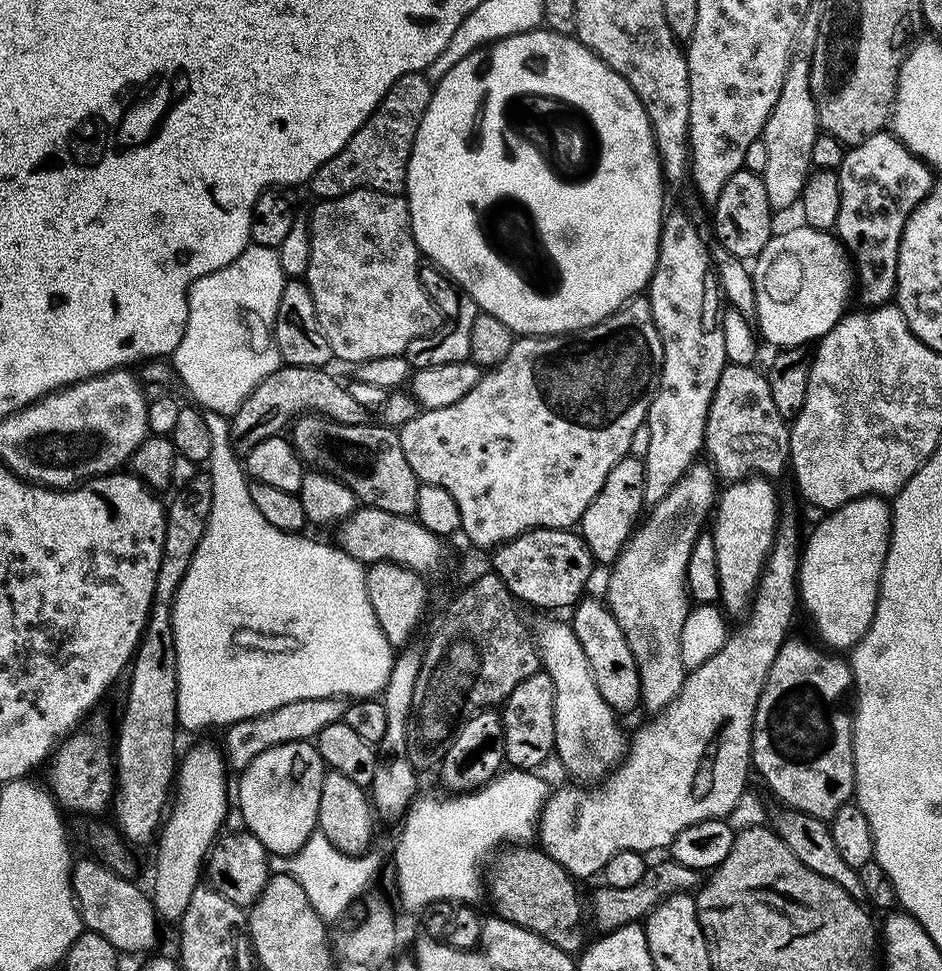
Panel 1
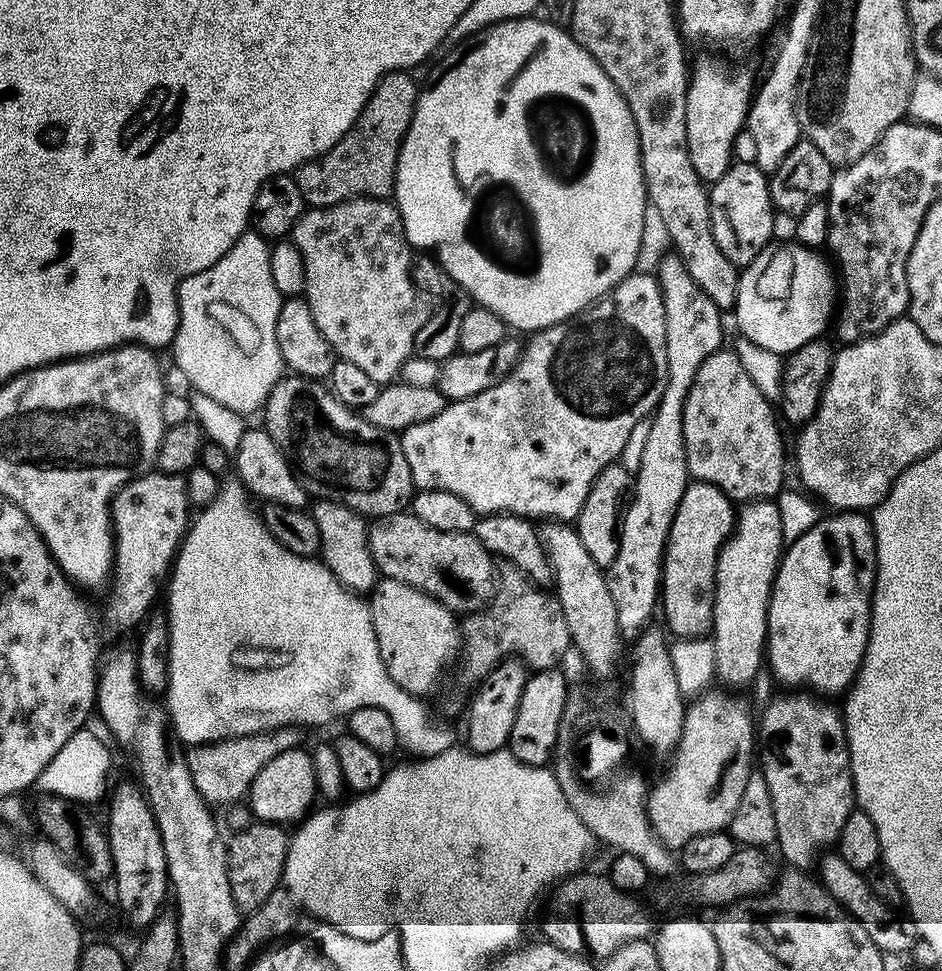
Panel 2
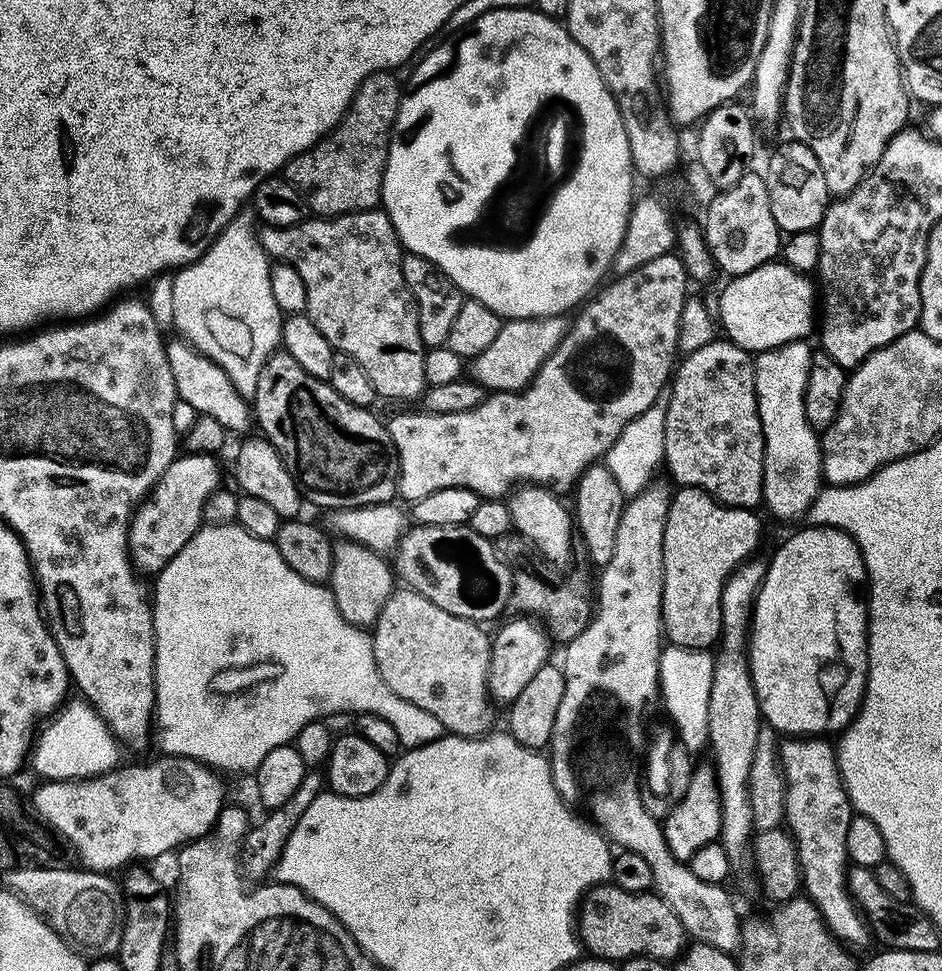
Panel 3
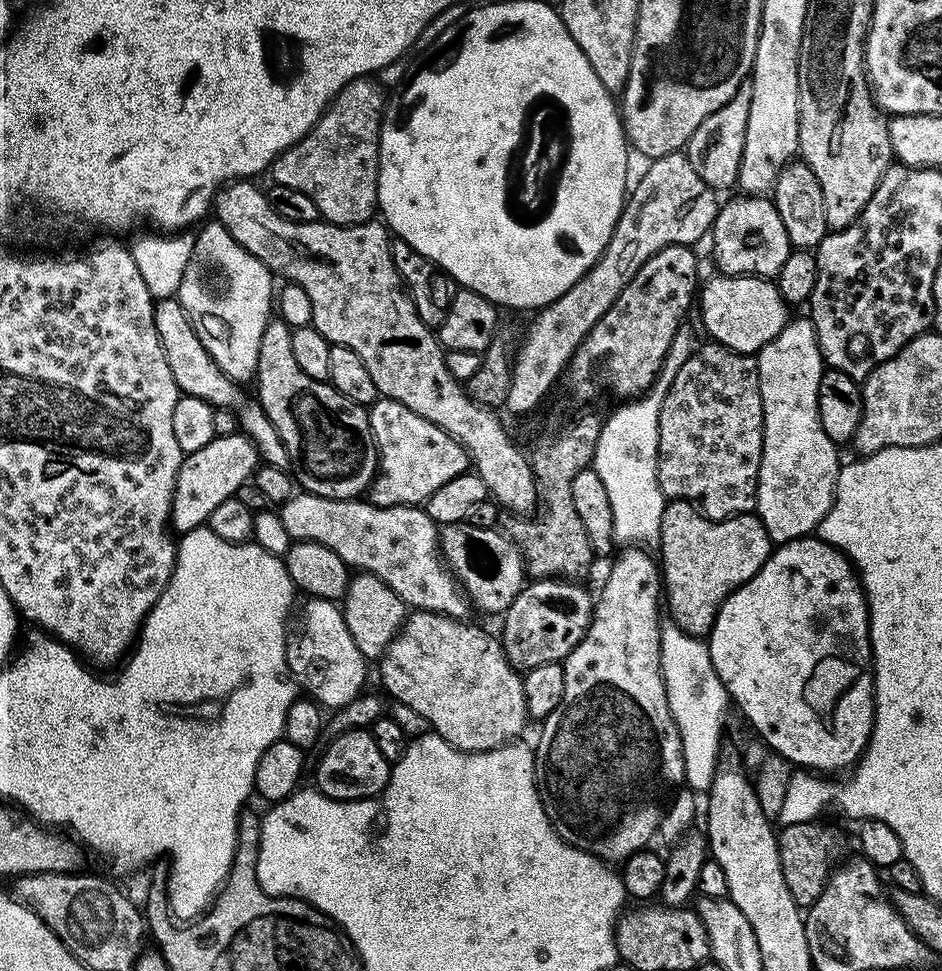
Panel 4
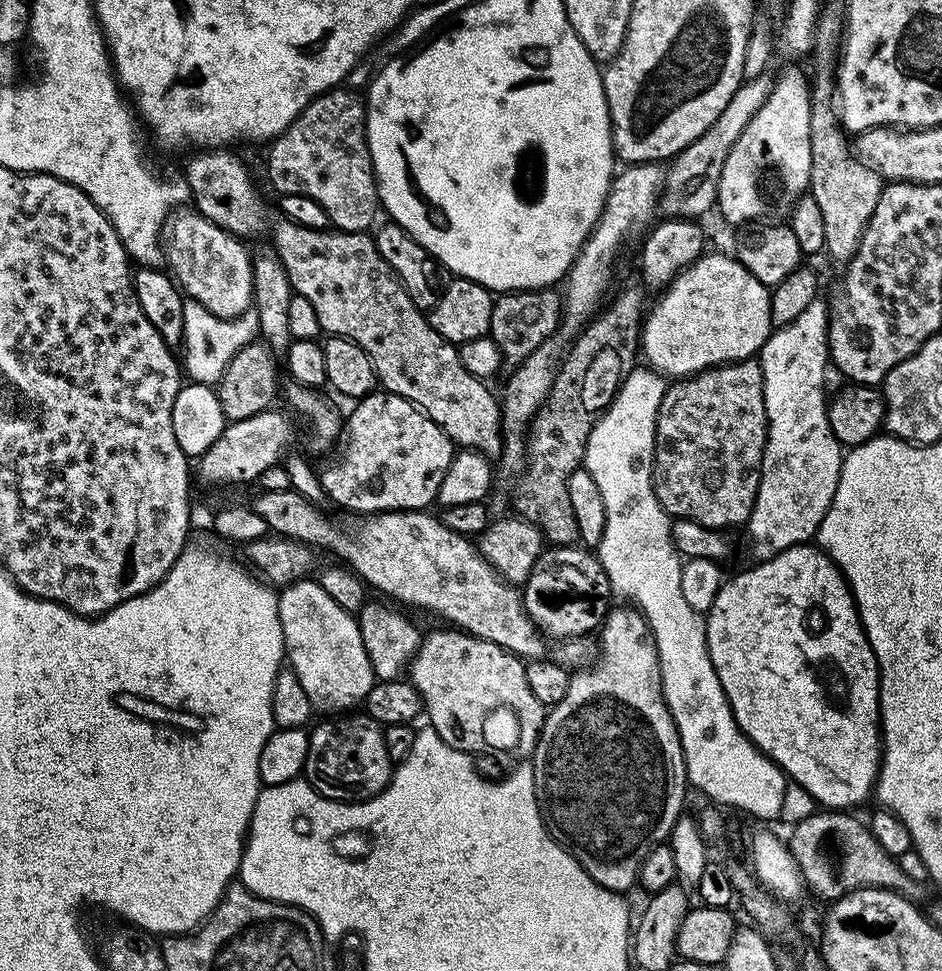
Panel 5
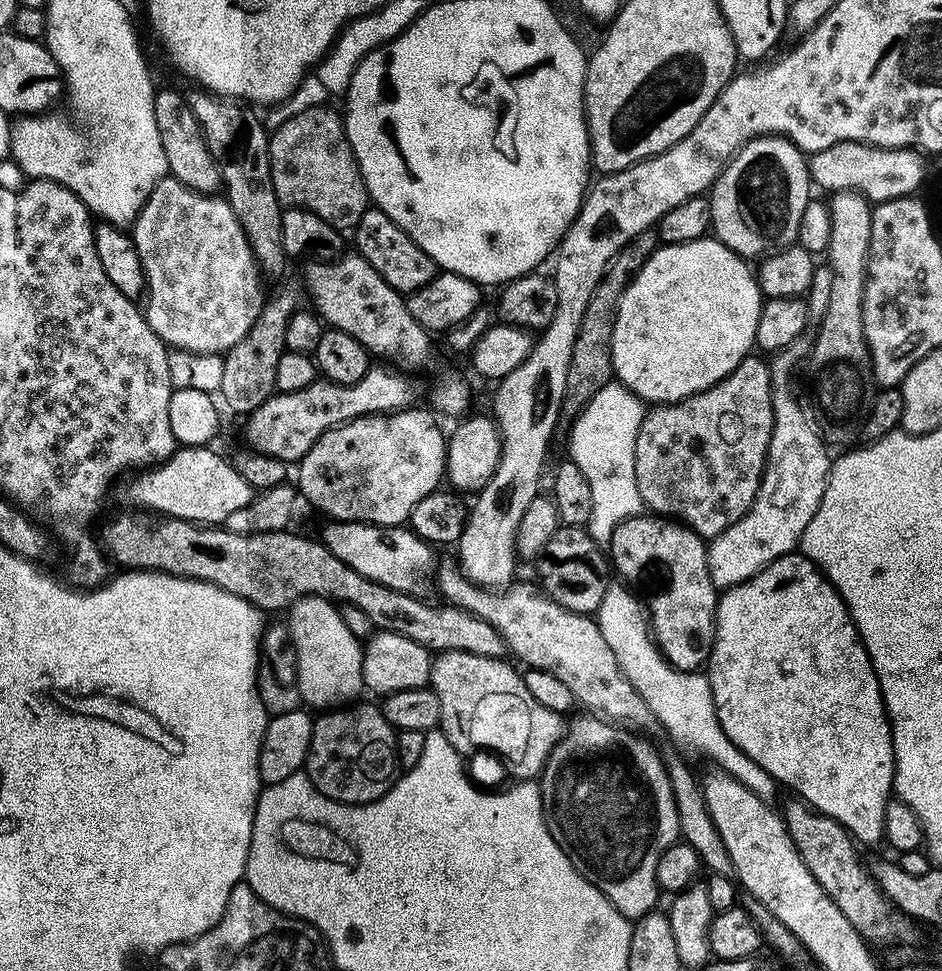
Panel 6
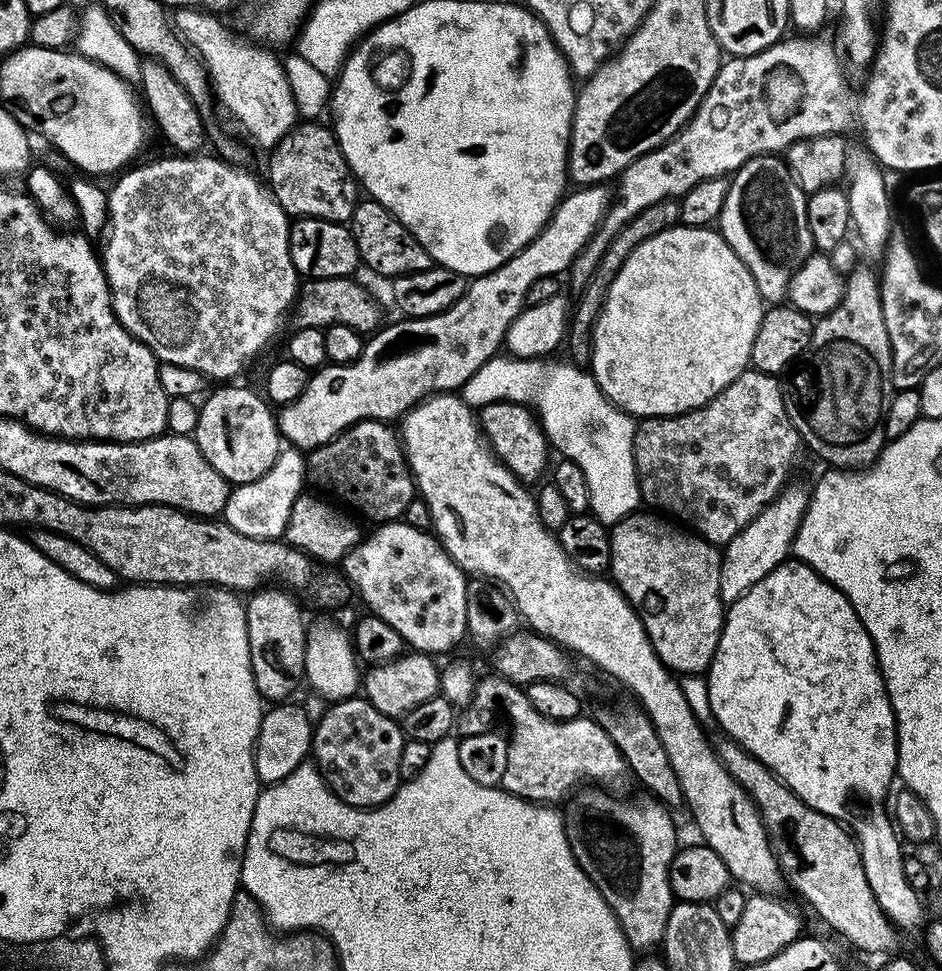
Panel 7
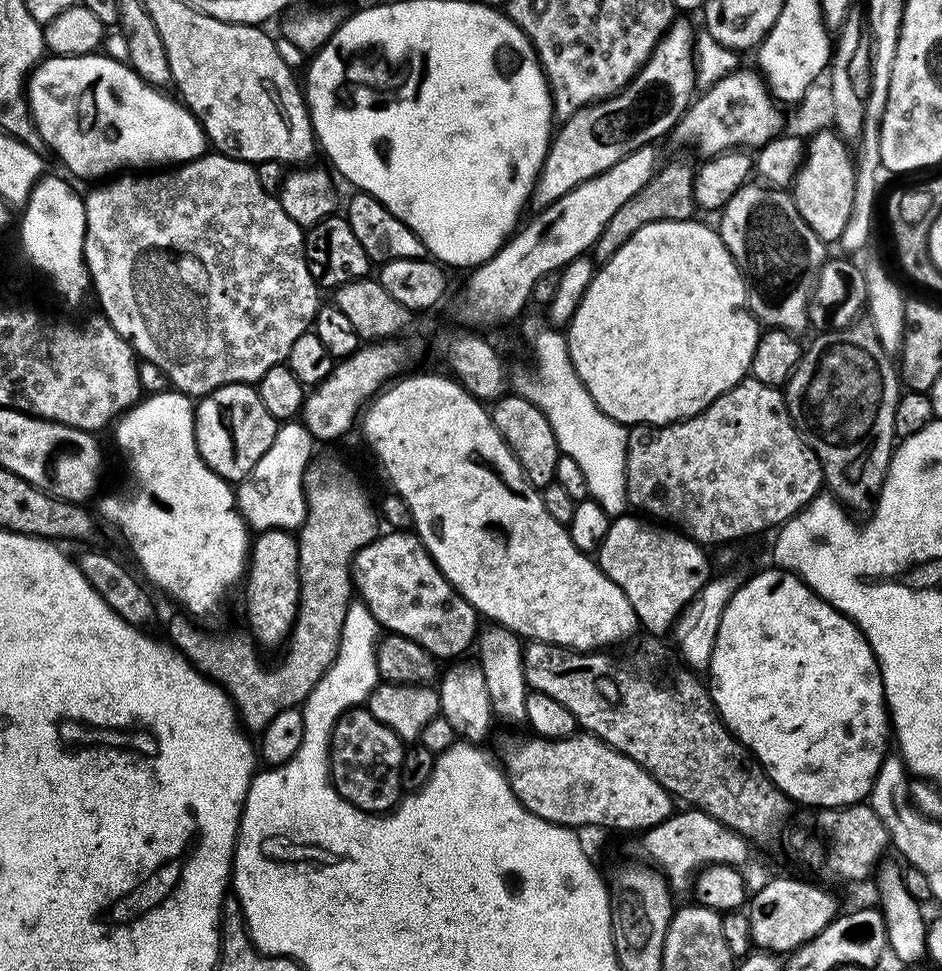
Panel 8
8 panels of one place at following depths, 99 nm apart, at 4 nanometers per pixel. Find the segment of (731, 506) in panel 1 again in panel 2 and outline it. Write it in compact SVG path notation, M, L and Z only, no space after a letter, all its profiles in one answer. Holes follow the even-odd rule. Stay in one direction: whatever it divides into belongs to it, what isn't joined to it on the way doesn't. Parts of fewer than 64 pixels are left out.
M754 500L737 511L736 527L720 547L716 563L716 589L712 607L710 642L714 646L717 681L740 690L760 672L766 660L768 642L768 603L772 583L780 569L786 541L782 534L782 514L772 500ZM744 508L744 509L743 509ZM729 684L729 685L728 685Z

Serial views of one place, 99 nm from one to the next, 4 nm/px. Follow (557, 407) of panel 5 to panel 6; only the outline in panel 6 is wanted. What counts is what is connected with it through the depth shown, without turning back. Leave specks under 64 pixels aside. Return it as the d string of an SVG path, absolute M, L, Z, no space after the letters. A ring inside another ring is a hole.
M649 230L638 234L612 260L612 265L604 271L598 286L582 316L582 326L578 326L578 338L574 338L574 354L570 354L570 374L566 374L566 400L569 405L584 406L592 396L598 394L613 379L612 331L616 321L616 308L628 283L636 277L636 271L661 247L659 231Z

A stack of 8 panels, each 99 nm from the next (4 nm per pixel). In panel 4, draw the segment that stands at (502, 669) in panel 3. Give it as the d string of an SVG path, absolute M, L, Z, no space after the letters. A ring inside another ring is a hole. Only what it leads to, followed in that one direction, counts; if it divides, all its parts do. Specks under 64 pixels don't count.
M557 577L533 579L503 613L500 641L515 670L525 672L546 662L561 663L585 636L592 621L595 599L578 584L581 583Z

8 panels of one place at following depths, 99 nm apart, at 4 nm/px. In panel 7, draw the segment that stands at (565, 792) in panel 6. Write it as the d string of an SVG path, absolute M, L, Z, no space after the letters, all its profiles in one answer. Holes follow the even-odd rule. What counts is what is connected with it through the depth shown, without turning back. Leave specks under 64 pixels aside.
M588 786L585 792L577 791L576 804L572 804L568 808L568 812L563 813L564 829L568 835L568 841L570 842L570 850L574 854L574 858L578 862L578 866L582 866L582 870L590 878L590 882L594 882L596 889L602 894L602 898L610 906L610 910L618 918L620 928L624 932L624 937L628 943L629 948L635 950L640 954L648 954L653 951L652 948L661 943L664 939L664 931L666 930L666 922L670 918L670 910L674 903L674 897L672 894L672 887L670 886L670 862L675 858L678 851L678 843L676 844L676 824L672 821L672 816L667 807L661 804L659 800L653 798L648 794L639 794L633 800L619 800L616 796L611 796L608 792L603 792L603 787L600 786Z

